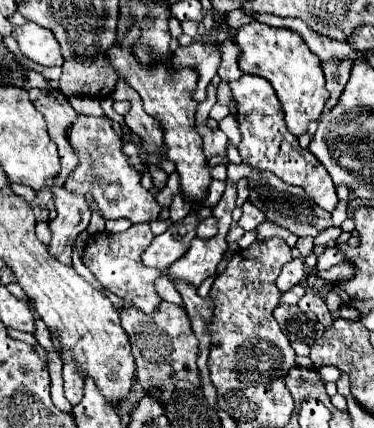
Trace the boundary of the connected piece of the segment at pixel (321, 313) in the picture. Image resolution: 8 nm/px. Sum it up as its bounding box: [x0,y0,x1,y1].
[297,290,331,326]

